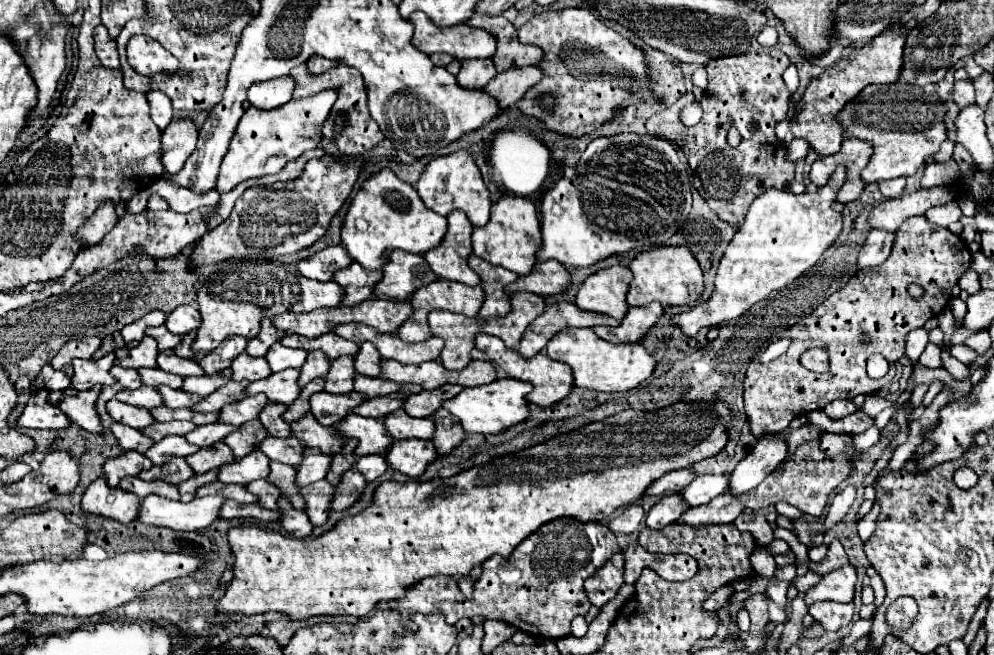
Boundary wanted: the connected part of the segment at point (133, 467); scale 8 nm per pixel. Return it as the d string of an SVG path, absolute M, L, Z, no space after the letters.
M129 451L129 453L121 455L121 457L109 459L103 465L105 479L107 479L109 487L119 487L123 477L139 475L143 469L149 469L149 467L153 467L153 463L143 453L137 453L137 451Z

